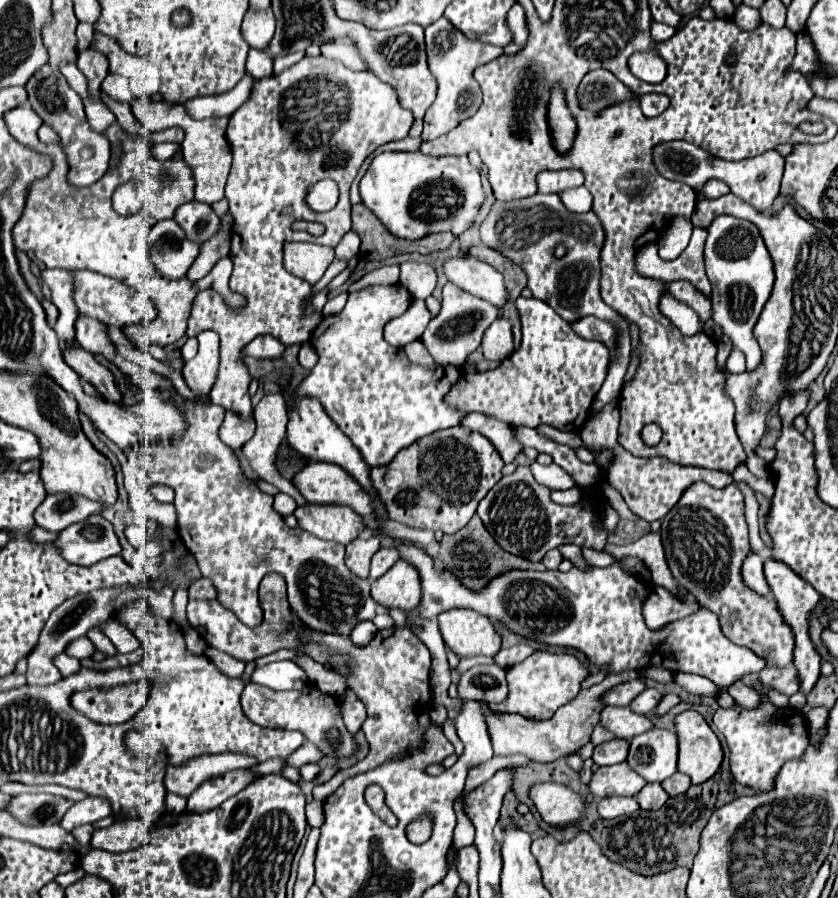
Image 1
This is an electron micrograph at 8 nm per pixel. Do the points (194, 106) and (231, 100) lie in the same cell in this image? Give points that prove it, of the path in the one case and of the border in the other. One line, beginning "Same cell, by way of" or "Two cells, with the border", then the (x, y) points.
Same cell, by way of (212, 105)

